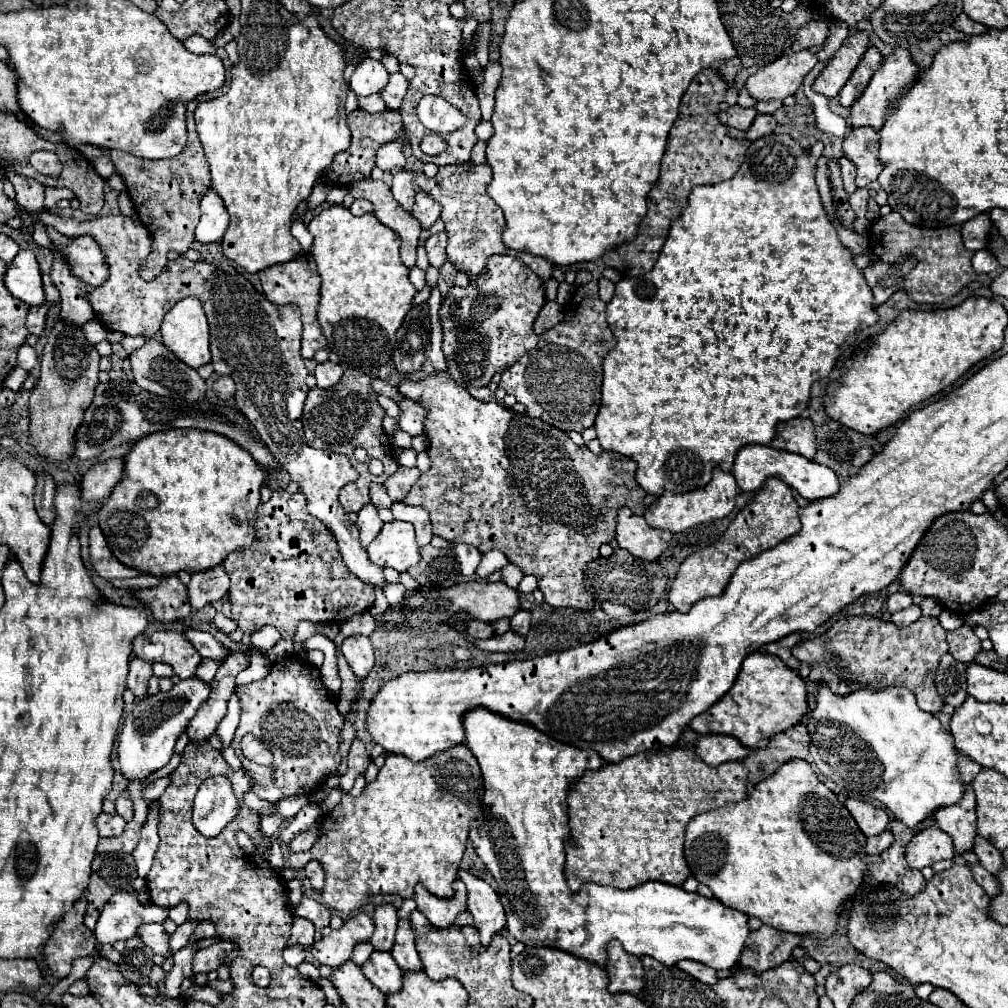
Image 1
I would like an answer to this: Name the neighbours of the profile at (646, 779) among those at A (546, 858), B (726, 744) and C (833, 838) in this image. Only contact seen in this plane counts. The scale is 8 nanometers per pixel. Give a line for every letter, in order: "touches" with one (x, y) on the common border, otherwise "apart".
A: touches (569, 837)
B: touches (713, 765)
C: touches (696, 815)

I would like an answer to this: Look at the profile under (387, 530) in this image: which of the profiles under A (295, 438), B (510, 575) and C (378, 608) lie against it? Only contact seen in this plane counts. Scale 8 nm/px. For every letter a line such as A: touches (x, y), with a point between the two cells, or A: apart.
A: touches (371, 560)
B: apart
C: apart

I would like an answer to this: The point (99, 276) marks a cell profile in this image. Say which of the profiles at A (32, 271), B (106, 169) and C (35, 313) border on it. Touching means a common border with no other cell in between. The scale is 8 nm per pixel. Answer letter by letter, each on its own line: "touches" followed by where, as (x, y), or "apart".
A: apart
B: apart
C: apart

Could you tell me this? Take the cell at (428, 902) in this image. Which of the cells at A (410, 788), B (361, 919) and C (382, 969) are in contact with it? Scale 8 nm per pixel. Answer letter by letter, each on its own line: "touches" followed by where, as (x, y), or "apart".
A: touches (433, 893)
B: apart
C: apart

